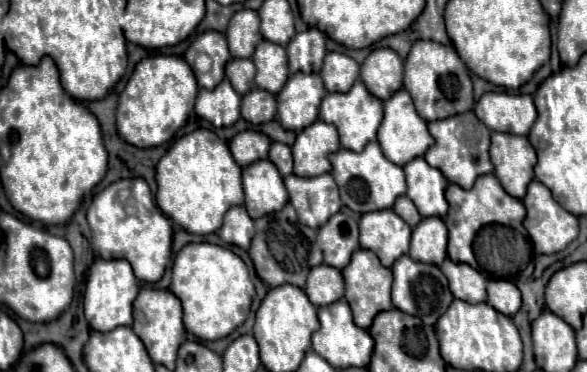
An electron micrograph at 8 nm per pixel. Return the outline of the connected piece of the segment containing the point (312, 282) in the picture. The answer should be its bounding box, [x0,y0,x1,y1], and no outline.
[304,264,344,306]

